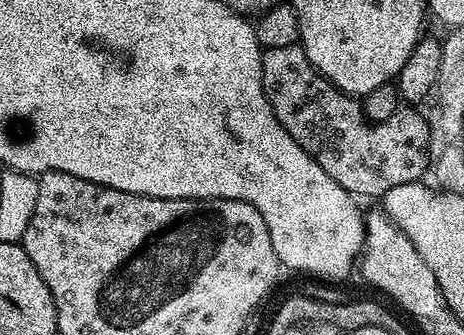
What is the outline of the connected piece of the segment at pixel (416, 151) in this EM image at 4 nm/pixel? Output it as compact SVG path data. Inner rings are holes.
M302 45L264 49L263 91L285 132L353 196L379 200L397 184L418 182L426 170L428 173L430 121L415 108L400 108L389 120L367 121L360 99L341 92L321 76Z

